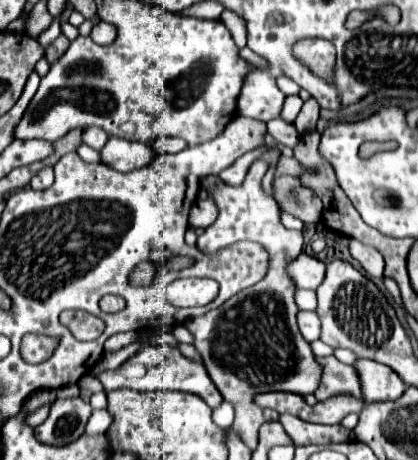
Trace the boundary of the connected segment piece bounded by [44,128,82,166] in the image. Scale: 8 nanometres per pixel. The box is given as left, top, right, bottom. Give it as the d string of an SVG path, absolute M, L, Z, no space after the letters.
M76 128L76 130L72 130L72 132L68 132L64 138L60 138L58 142L54 142L56 152L54 152L54 154L52 154L44 164L46 164L46 166L54 166L54 164L64 156L64 154L78 150L78 146L82 144L80 136L82 136L82 130L80 130L80 128Z

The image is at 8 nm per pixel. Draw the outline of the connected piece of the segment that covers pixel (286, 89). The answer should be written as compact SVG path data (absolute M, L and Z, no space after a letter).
M284 75L277 79L277 86L286 96L298 95L300 91L300 87L293 80Z

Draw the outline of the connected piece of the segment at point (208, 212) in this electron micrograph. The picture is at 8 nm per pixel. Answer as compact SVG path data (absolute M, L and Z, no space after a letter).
M212 198L202 200L190 210L190 226L194 228L206 228L214 220L216 220L216 204L212 202Z

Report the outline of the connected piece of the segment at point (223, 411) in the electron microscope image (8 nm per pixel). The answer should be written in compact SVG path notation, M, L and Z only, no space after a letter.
M222 400L222 404L214 410L212 420L220 426L220 428L228 428L234 422L234 406L230 406L228 400Z

